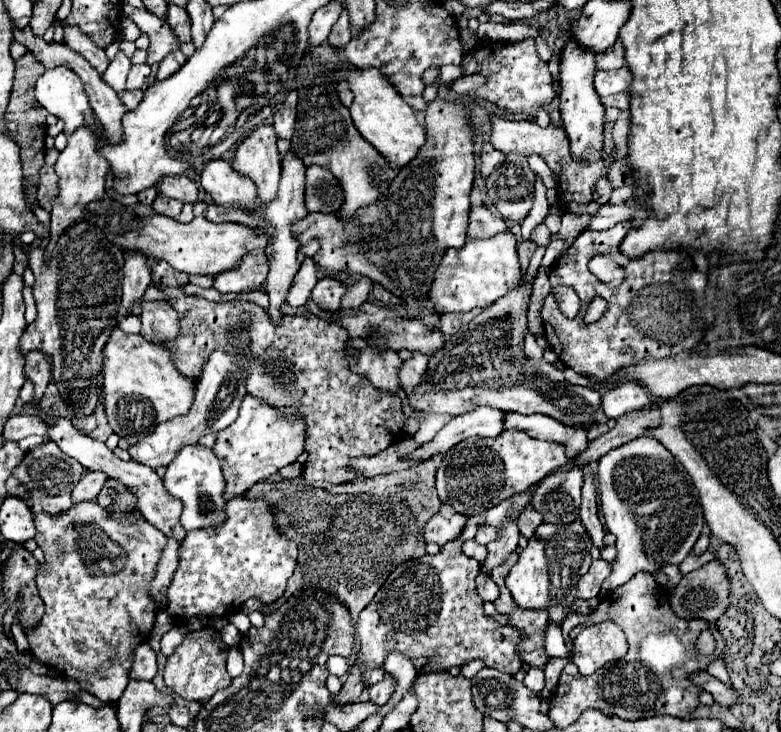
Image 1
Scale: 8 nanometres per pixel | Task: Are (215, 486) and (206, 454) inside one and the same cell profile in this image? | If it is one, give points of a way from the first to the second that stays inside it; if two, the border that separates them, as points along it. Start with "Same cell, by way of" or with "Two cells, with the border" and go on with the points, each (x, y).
Same cell, by way of (210, 470)

